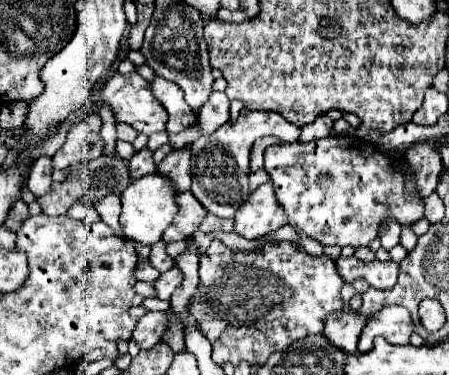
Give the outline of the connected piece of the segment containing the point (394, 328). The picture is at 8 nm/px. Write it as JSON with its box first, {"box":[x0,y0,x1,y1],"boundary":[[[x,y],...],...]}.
{"box":[359,306,413,354],"boundary":[[[389,306],[389,308],[383,308],[379,310],[377,314],[373,314],[369,320],[367,320],[367,326],[363,328],[363,334],[359,338],[359,352],[365,354],[373,348],[373,340],[375,336],[383,336],[389,344],[409,344],[409,336],[413,334],[413,322],[411,322],[411,316],[407,314],[407,310],[403,310],[403,306]]]}

